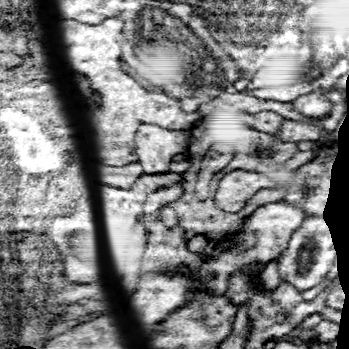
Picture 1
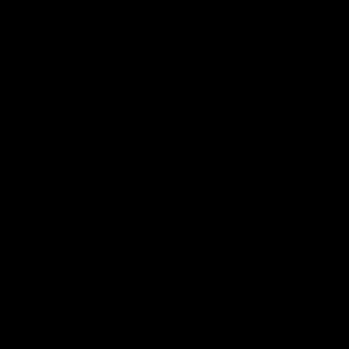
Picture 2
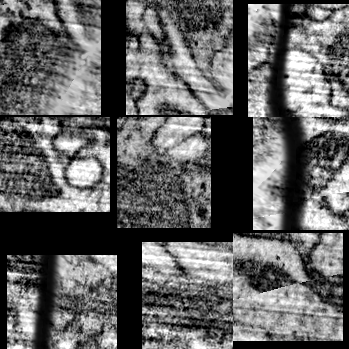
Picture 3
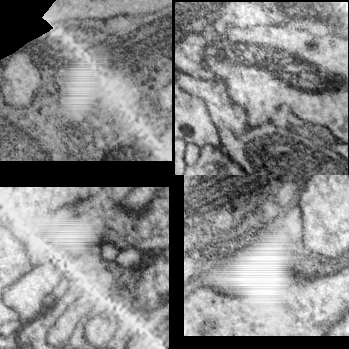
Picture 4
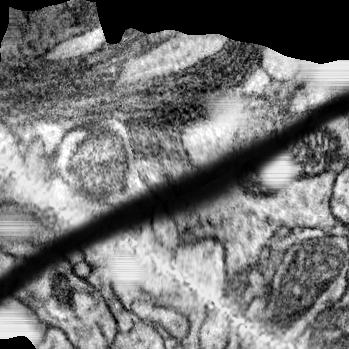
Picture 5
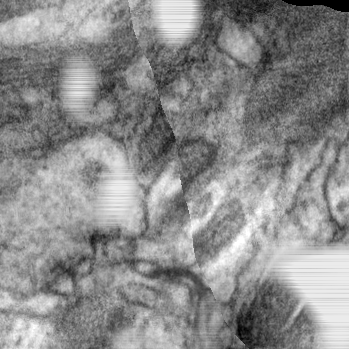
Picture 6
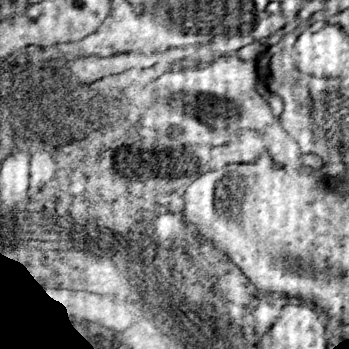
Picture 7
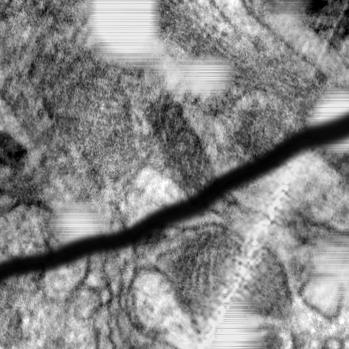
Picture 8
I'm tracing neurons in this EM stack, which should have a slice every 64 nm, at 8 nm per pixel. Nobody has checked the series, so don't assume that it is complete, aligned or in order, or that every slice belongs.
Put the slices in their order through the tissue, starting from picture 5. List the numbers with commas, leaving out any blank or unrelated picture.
5, 1, 4, 6, 7, 3, 8

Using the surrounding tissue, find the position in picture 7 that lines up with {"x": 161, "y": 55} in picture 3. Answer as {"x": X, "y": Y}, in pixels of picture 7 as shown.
{"x": 125, "y": 44}

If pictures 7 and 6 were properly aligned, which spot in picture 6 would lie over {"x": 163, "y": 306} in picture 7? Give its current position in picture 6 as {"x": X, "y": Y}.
{"x": 39, "y": 64}

